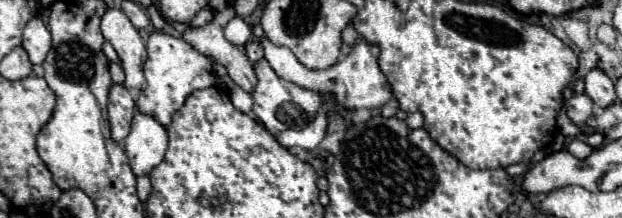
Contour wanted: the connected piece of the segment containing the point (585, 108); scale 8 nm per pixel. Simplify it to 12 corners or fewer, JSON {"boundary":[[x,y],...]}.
{"boundary":[[574,94],[564,110],[576,126],[594,114],[594,102],[586,94]]}

